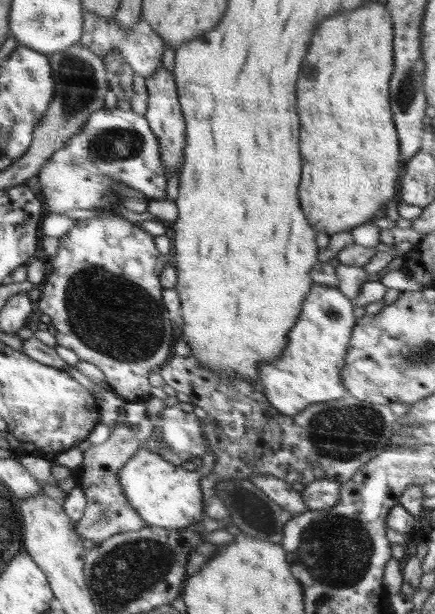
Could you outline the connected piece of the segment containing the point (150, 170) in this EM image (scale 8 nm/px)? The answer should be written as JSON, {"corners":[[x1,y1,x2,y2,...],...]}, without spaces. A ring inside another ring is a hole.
{"corners":[[132,108,95,110,83,130,71,136,67,144,39,168,37,176,49,215,64,215,73,208,113,210,113,203,117,203,113,192,115,183,139,189,151,199,165,200,167,194,168,180,161,163,157,135,144,115]]}

